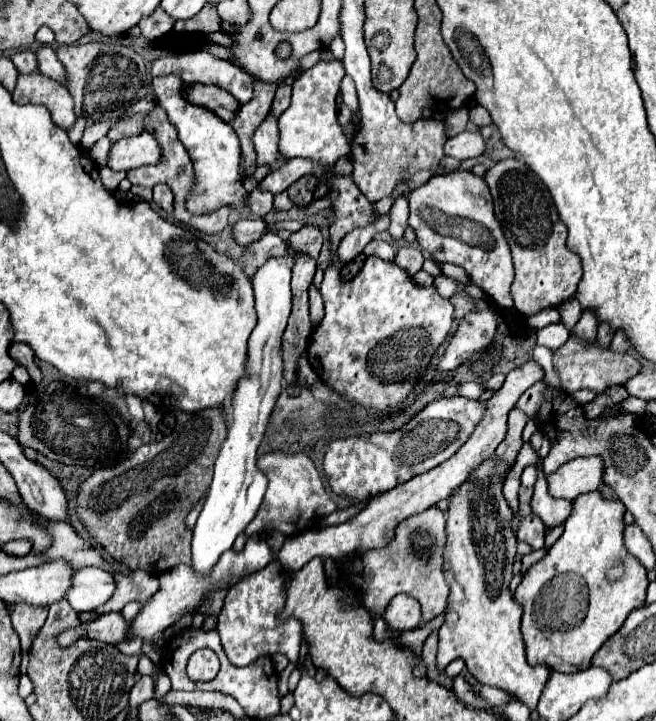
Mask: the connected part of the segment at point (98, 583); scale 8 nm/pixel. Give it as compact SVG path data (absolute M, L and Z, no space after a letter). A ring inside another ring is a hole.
M80 568L72 574L72 590L66 600L76 612L90 612L104 604L114 592L114 578L102 568Z

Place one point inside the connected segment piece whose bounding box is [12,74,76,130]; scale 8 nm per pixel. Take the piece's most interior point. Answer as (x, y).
(33, 89)

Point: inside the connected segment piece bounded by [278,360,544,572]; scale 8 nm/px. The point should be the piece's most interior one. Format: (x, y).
(374, 526)

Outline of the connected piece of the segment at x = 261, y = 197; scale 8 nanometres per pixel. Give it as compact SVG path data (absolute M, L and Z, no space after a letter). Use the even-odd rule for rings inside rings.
M260 184L250 192L250 210L254 216L266 216L272 210L272 194L266 190L260 190Z

